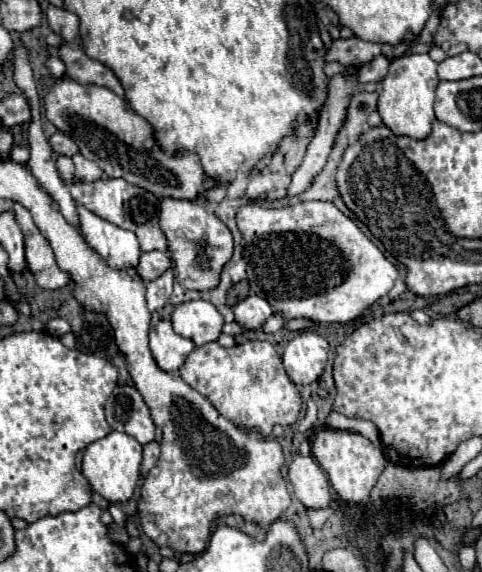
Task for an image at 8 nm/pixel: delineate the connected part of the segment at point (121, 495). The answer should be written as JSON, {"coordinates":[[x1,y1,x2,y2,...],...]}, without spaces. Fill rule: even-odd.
{"coordinates":[[111,431,107,437,91,443,83,455,83,475,91,483,93,491,103,495,111,503,125,503,131,499,137,481,139,481,139,465,141,465,141,443,137,443,127,433]]}

